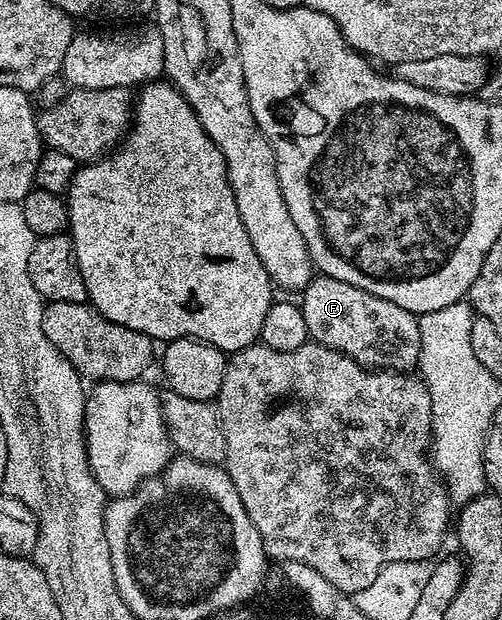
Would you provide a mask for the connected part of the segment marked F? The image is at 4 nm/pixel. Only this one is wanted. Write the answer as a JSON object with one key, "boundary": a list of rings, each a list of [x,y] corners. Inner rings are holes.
{"boundary":[[[328,276],[314,277],[300,295],[299,305],[303,320],[307,320],[310,339],[320,346],[346,354],[359,365],[378,372],[413,372],[418,369],[421,358],[420,324],[418,315],[412,314],[410,310],[399,308],[391,304],[391,300],[383,300],[363,288],[355,288],[343,280]]]}

